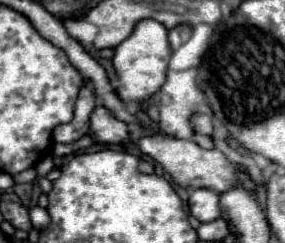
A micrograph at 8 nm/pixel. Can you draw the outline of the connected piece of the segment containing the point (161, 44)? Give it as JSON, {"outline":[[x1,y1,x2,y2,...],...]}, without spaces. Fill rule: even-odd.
{"outline":[[152,19,140,21,134,27,132,35,116,47,116,55,112,59,116,77,120,81,120,87,116,87,118,97,126,105,142,103,142,101,150,99,166,81,166,69,168,69,170,57,172,57,172,53,170,53,170,45,168,45,168,31,164,29,164,25,160,25,158,21,152,21]]}

